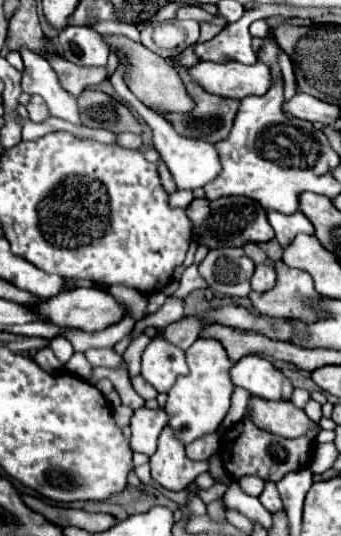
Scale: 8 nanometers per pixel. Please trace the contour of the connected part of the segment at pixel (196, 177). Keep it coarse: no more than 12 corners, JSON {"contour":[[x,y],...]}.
{"contour":[[125,63],[110,84],[146,120],[178,190],[222,172],[214,144],[180,136],[128,90]]}

